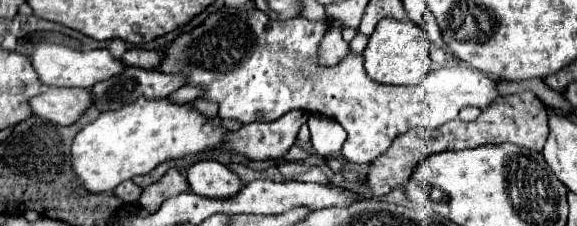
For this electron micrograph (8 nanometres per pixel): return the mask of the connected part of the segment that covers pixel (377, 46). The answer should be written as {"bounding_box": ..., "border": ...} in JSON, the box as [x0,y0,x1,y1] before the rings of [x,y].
{"bounding_box":[363,19,431,85],"border":[[[383,19],[377,23],[377,29],[369,37],[369,45],[363,51],[365,57],[365,71],[377,83],[389,85],[417,85],[423,81],[427,71],[431,69],[431,55],[429,55],[429,39],[425,31],[411,21],[397,21],[397,19]]]}

